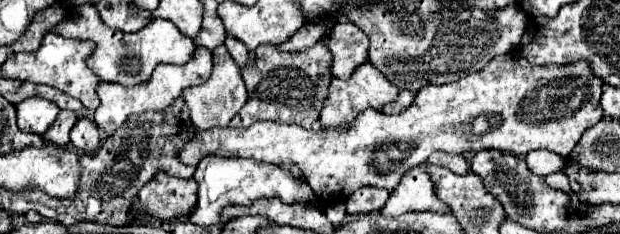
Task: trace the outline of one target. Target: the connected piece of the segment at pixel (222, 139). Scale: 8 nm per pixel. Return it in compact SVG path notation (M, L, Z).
M510 51L504 55L496 55L482 71L466 75L454 83L446 85L428 85L416 93L414 103L398 113L398 115L384 115L380 111L364 111L350 129L344 131L308 131L300 125L280 125L270 121L258 121L256 125L244 129L208 129L196 133L184 149L180 151L180 161L186 165L198 165L206 155L220 155L220 157L252 157L266 163L280 163L292 161L300 167L306 175L308 185L312 191L330 203L340 201L340 195L348 199L358 187L374 185L384 187L388 191L396 189L404 171L418 167L428 161L428 155L434 151L446 153L476 153L480 149L498 149L508 151L514 155L526 155L534 149L546 149L558 153L560 157L568 157L570 151L580 141L582 133L596 125L602 119L602 85L598 77L592 75L592 69L586 61L570 63L570 65L532 65L518 51Z

